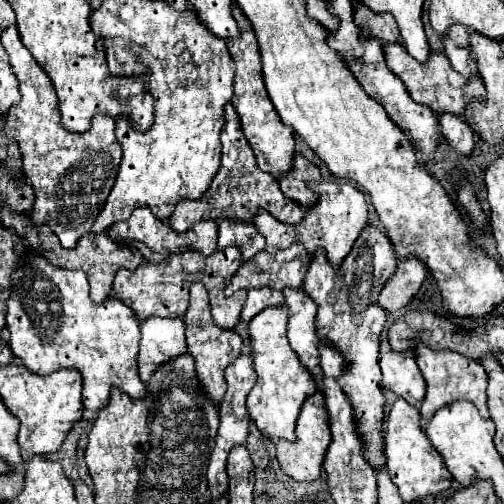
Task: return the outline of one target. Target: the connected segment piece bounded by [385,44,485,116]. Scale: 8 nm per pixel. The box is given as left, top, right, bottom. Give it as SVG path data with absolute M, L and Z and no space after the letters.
M387 44L385 46L385 60L387 60L387 66L393 74L397 74L397 78L403 80L409 96L417 102L417 104L425 104L433 110L433 114L441 116L445 112L451 112L455 116L461 116L465 106L471 102L471 100L479 100L479 102L485 102L485 86L481 82L481 78L463 78L461 74L457 74L451 66L449 66L449 60L439 54L439 52L431 52L429 60L425 64L417 62L413 56L407 54L407 50L399 44Z

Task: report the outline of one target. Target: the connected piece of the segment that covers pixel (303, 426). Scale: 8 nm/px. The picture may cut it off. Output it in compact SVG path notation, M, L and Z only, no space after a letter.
M315 392L313 396L309 396L301 408L299 420L297 420L297 442L287 442L287 440L279 440L277 442L277 458L281 464L281 470L285 474L289 474L289 478L297 480L297 482L313 482L319 478L321 474L321 464L325 458L325 452L329 448L331 442L331 434L329 434L329 414L325 414L325 400L321 392Z

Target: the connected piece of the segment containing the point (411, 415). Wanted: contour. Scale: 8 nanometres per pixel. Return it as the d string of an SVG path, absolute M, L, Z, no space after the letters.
M397 398L393 404L387 428L385 428L385 454L387 454L387 472L393 480L393 484L399 488L399 496L405 502L415 502L425 496L435 496L451 486L451 474L447 466L443 464L441 454L433 450L427 434L421 430L421 414L415 406L405 402L403 398Z

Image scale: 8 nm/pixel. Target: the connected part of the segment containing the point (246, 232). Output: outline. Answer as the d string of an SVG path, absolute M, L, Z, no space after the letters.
M233 220L219 222L219 248L237 246L243 260L251 260L257 252L265 248L265 238L257 232L253 224L241 224Z

